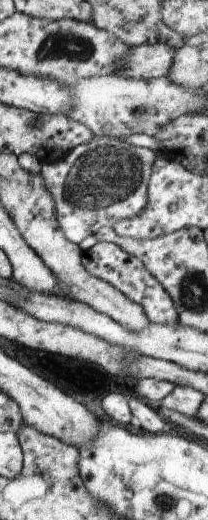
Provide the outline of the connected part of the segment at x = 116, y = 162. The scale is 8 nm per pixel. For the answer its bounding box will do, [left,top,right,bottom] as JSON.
[39,136,157,245]

